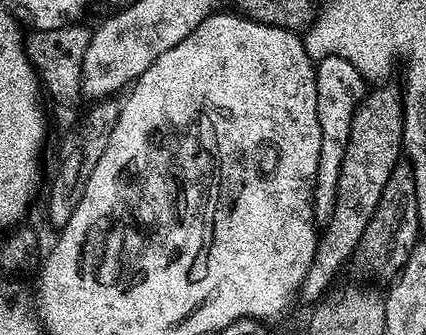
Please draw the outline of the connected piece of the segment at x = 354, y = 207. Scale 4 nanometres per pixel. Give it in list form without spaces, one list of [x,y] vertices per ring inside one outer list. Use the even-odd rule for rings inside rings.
[[[376,86],[376,88],[367,93],[364,99],[360,101],[359,106],[354,110],[354,114],[352,115],[352,121],[350,122],[350,138],[346,142],[346,154],[342,154],[342,168],[340,173],[338,174],[338,190],[336,191],[336,201],[334,202],[334,210],[329,214],[326,223],[322,228],[322,235],[319,237],[316,253],[314,254],[314,258],[310,263],[308,263],[308,272],[304,275],[304,280],[300,283],[298,289],[299,299],[304,300],[312,300],[311,302],[316,302],[321,299],[329,291],[328,286],[331,284],[332,279],[336,276],[336,271],[339,270],[340,267],[343,266],[344,263],[347,262],[351,256],[354,256],[354,253],[359,249],[360,240],[364,236],[364,231],[366,230],[366,226],[372,220],[373,214],[376,212],[376,207],[378,206],[378,202],[382,198],[382,190],[386,190],[386,182],[390,182],[390,174],[396,168],[396,165],[401,163],[402,160],[402,145],[404,142],[404,101],[402,99],[402,92],[399,87],[396,88],[380,88],[384,86]]]

